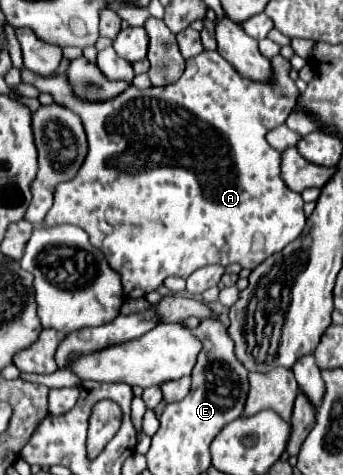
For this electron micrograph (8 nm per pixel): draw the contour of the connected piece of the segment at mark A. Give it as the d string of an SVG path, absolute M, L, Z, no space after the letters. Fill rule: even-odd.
M203 51L203 53L187 59L187 69L177 83L171 83L167 87L149 87L149 89L137 89L137 87L131 85L123 95L119 95L111 101L105 101L105 103L89 103L89 101L75 99L71 95L71 87L67 85L67 79L63 75L39 77L39 75L33 75L31 71L27 71L23 67L21 69L21 81L23 83L29 83L29 85L37 87L39 91L51 93L57 103L61 103L61 105L65 105L71 111L81 115L81 121L83 121L83 127L85 127L85 133L87 133L87 143L89 143L87 159L83 161L83 167L77 171L75 179L71 179L67 183L61 183L55 189L55 203L45 217L45 225L69 223L69 225L83 227L83 231L89 235L91 243L97 249L103 251L109 267L121 275L123 293L129 299L141 299L143 295L147 295L147 293L155 291L159 285L163 285L163 281L171 275L189 277L195 269L211 265L211 263L219 263L223 267L227 267L231 263L237 263L245 269L255 269L269 255L279 253L285 245L289 245L291 241L295 241L295 237L299 237L299 233L305 227L305 215L303 215L301 195L291 191L281 179L281 171L279 171L281 151L275 151L265 141L265 129L275 129L281 123L285 123L285 119L289 117L289 113L295 107L295 101L299 97L299 89L297 89L295 81L291 81L291 77L289 77L289 69L291 69L289 61L283 59L281 55L277 55L277 57L271 59L271 67L273 67L273 75L271 75L269 81L251 81L247 77L241 77L235 71L235 67L229 65L217 51Z

